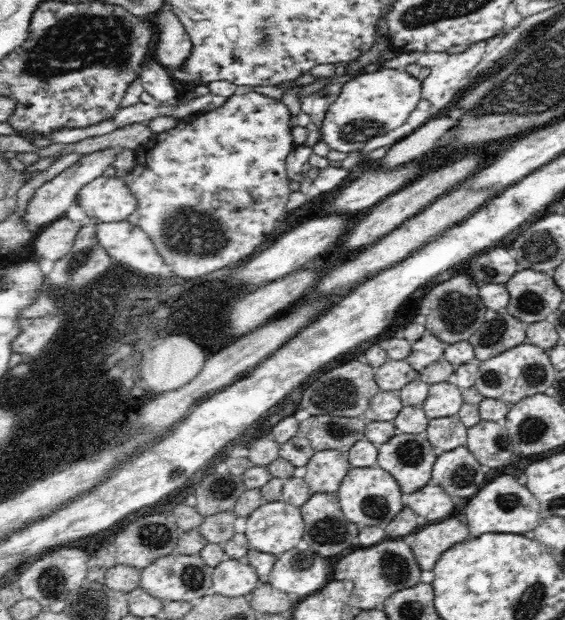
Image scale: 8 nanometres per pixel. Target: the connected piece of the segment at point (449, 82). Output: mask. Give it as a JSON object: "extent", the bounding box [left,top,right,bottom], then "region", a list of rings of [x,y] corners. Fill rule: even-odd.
{"extent":[382,41,489,112],"region":[[[488,41],[481,43],[475,43],[475,45],[469,46],[465,51],[461,53],[449,54],[445,52],[437,53],[399,53],[395,59],[392,59],[382,65],[382,67],[388,69],[395,69],[399,72],[406,72],[409,64],[416,63],[421,67],[428,67],[431,70],[429,77],[425,77],[420,83],[420,99],[428,99],[431,101],[431,107],[433,112],[438,112],[439,109],[445,109],[445,107],[451,107],[454,105],[453,97],[455,97],[456,91],[461,89],[465,82],[468,80],[468,74],[478,65],[483,58],[483,53],[489,45]]]}

